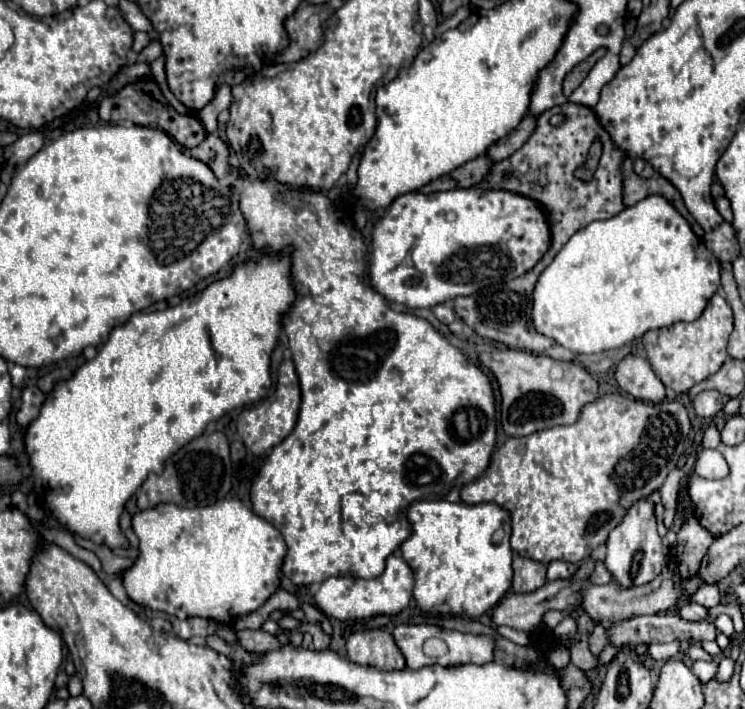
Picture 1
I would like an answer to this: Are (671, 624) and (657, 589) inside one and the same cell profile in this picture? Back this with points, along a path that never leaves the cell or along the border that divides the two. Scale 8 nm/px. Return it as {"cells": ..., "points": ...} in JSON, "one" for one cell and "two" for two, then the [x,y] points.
{"cells":"two","points":[[608,628],[611,625],[614,625],[615,623],[626,621],[627,619],[631,619],[631,617],[634,616],[652,615],[655,613],[671,611]]}

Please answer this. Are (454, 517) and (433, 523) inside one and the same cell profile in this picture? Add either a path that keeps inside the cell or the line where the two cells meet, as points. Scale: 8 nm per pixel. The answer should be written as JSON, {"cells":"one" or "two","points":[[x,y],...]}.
{"cells":"one","points":[[444,522]]}

